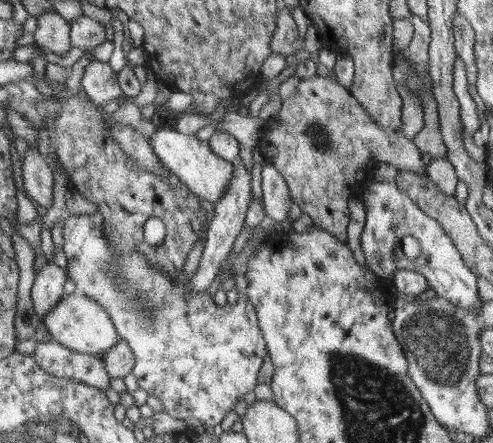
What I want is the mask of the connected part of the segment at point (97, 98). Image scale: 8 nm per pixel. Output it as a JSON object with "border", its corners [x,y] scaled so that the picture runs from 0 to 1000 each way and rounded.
{"border":[[[183,140],[170,156],[164,190],[176,221],[195,239],[233,233],[237,223],[252,219],[237,163],[227,160],[219,142]]]}

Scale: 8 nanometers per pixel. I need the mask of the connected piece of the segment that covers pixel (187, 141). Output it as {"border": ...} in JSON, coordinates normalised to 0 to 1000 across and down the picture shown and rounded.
{"border":[[[318,280],[316,296],[306,305],[308,334],[327,368],[349,386],[394,438],[434,458],[456,440],[465,411],[471,406],[471,370],[458,366],[428,336],[422,318],[404,316],[398,305],[379,305],[361,298],[339,282]]]}

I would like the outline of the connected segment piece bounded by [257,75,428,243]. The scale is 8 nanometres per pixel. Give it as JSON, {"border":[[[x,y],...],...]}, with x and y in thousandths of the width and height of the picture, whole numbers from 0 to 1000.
{"border":[[[647,169],[611,178],[625,183],[625,203],[600,203],[594,217],[588,214],[572,228],[570,248],[552,269],[564,280],[544,284],[540,312],[529,309],[521,332],[525,330],[538,357],[568,386],[586,420],[590,445],[615,481],[631,488],[635,506],[675,526],[692,549],[702,549],[702,515],[710,501],[706,451],[726,429],[724,384],[740,381],[746,366],[787,366],[805,381],[860,388],[868,397],[866,370],[856,363],[856,343],[836,314],[824,312],[811,296],[783,298],[748,262],[712,208],[680,178]]]}

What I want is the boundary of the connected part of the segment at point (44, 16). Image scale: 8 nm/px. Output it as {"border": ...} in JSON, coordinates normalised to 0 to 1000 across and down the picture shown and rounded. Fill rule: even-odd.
{"border":[[[114,25],[89,27],[73,36],[71,97],[93,117],[134,124],[146,104],[142,50]]]}

